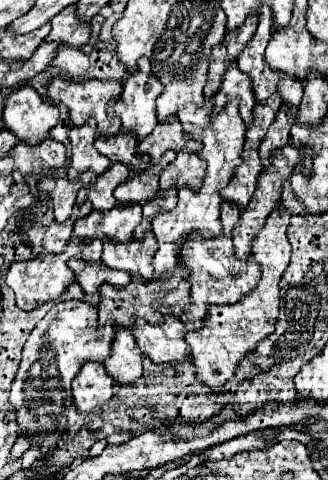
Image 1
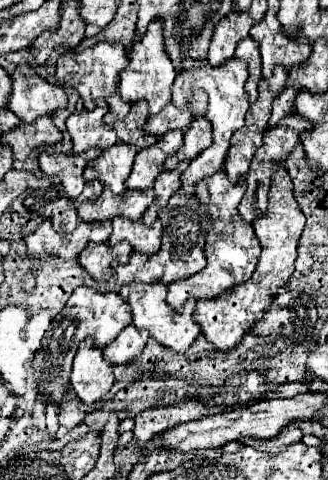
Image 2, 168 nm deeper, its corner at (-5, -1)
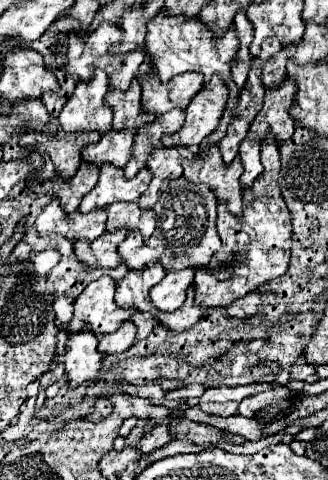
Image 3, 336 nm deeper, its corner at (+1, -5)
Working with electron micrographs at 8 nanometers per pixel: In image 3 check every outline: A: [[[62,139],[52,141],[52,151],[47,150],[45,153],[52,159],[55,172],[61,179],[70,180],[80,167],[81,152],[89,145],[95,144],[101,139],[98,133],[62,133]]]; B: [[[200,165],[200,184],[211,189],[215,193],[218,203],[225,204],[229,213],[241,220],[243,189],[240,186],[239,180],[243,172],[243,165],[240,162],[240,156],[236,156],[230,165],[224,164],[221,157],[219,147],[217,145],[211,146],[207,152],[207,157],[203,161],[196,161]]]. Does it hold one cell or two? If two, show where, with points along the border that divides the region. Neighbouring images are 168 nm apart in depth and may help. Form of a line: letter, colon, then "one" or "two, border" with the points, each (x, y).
A: one
B: one

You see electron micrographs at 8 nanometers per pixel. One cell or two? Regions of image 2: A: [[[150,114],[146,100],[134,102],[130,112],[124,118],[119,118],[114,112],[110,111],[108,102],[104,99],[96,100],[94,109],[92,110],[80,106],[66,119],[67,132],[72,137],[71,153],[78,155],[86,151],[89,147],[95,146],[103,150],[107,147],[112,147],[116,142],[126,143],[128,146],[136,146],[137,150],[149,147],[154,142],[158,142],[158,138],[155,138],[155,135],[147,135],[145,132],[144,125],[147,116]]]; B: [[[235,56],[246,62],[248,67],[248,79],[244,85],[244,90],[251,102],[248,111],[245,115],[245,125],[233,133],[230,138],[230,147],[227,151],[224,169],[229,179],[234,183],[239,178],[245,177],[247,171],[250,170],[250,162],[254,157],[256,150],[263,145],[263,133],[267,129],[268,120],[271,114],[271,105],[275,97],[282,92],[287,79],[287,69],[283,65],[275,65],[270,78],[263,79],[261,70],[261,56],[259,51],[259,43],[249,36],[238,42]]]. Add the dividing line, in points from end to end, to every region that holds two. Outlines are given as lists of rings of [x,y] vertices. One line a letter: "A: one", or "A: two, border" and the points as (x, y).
A: two, border (108, 109), (103, 116), (104, 121), (115, 131), (119, 141)
B: two, border (262, 77), (257, 82), (257, 96), (252, 102)

